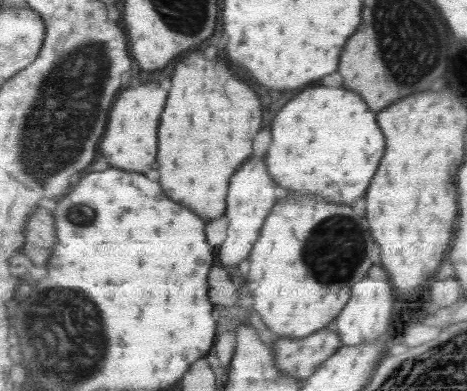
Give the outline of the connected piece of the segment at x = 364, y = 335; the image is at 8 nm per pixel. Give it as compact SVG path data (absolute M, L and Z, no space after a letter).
M379 265L352 287L352 296L347 306L330 324L330 329L338 334L341 346L358 346L381 340L380 338L388 332L388 327L391 327L390 311L394 304L392 291L392 284L383 276Z

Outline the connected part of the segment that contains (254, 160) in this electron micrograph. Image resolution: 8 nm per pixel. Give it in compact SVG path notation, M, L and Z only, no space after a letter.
M251 156L252 158L247 158L244 166L230 179L225 212L230 221L228 221L227 238L218 250L222 266L238 266L244 258L249 256L254 243L260 237L265 218L280 200L281 191L268 175L266 158Z

